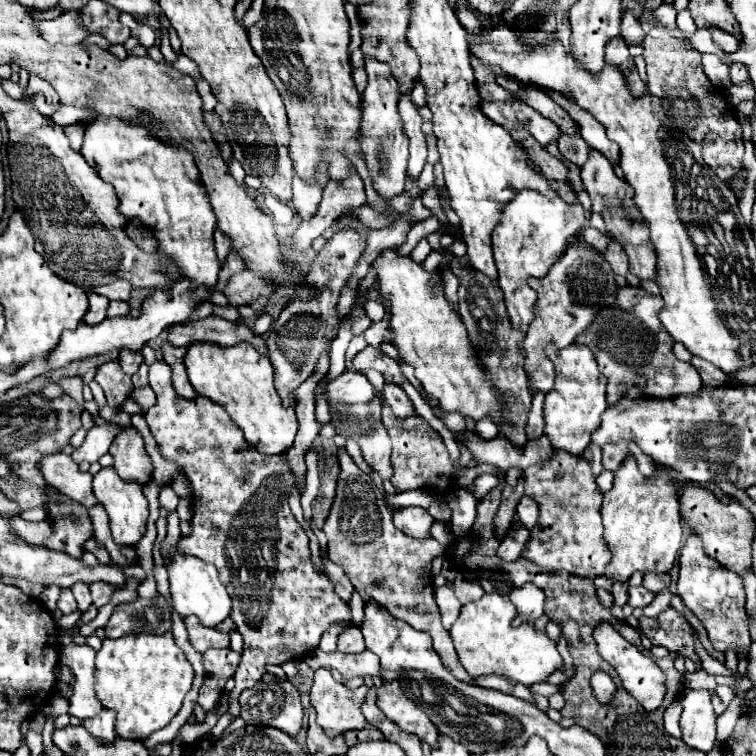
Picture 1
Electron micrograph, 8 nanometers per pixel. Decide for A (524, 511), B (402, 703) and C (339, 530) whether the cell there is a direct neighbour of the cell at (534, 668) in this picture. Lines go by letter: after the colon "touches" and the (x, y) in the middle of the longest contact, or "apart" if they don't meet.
A: apart
B: apart
C: touches (457, 656)

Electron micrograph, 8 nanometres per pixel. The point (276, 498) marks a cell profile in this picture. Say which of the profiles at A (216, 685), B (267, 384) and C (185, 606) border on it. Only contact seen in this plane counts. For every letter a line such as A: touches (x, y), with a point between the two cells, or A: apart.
A: touches (237, 664)
B: touches (239, 427)
C: touches (216, 571)

